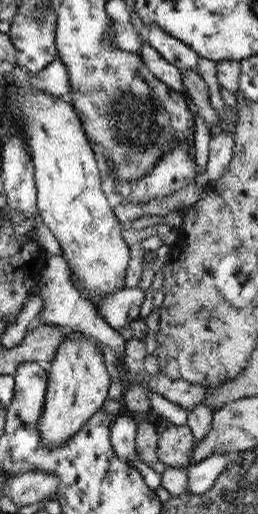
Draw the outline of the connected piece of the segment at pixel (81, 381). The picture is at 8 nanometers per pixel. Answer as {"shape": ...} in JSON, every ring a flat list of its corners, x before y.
{"shape":[[69,333,57,358,47,365,50,374,46,413,41,419,43,442,49,448,57,448,65,442,72,441,95,415,99,414,111,385,111,375,107,373,103,344,90,338,86,333]]}

